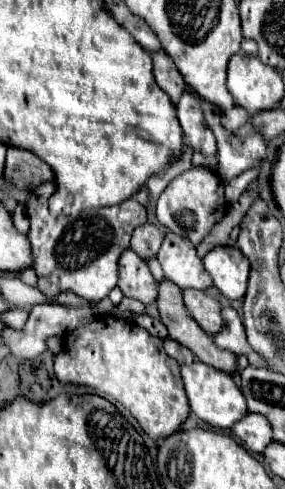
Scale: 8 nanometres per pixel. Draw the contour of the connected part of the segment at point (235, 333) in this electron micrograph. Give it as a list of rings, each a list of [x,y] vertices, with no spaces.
[[[226,305],[222,308],[222,317],[224,327],[218,335],[212,335],[214,345],[218,345],[220,349],[226,349],[226,351],[232,351],[236,355],[244,355],[248,359],[250,367],[256,367],[256,369],[264,367],[262,357],[250,347],[250,343],[246,339],[246,329],[244,329],[240,315],[232,307]]]

